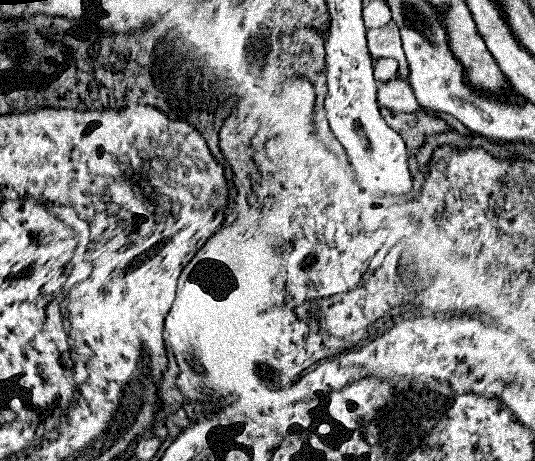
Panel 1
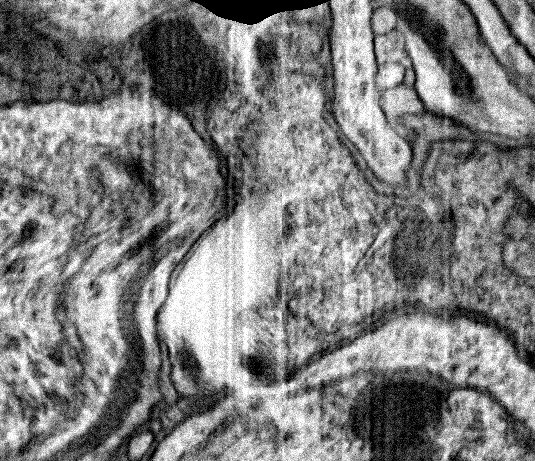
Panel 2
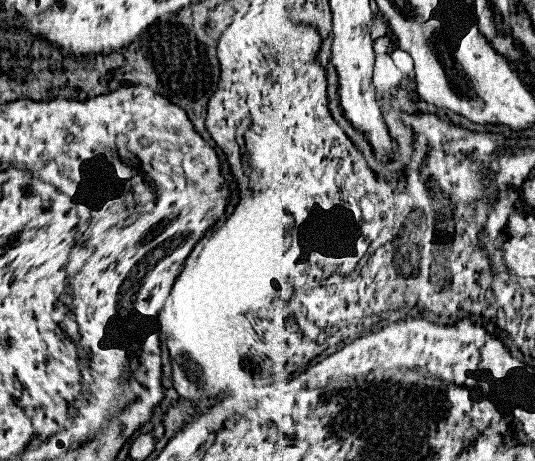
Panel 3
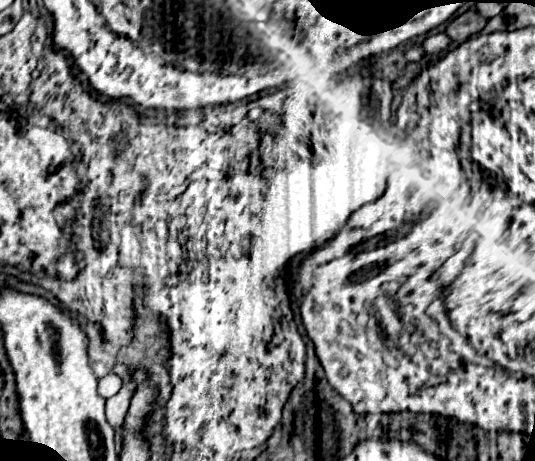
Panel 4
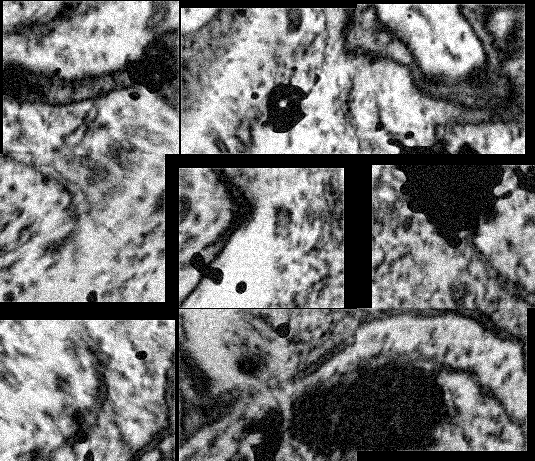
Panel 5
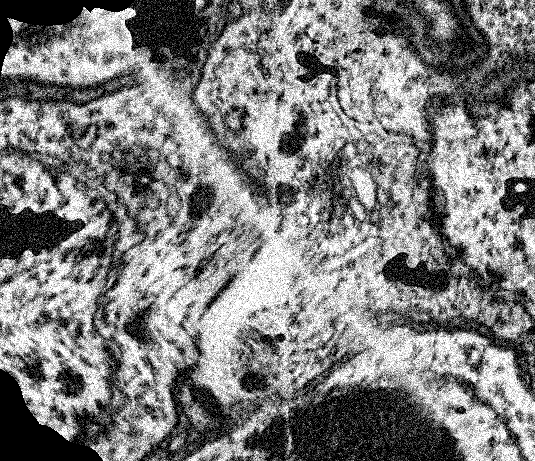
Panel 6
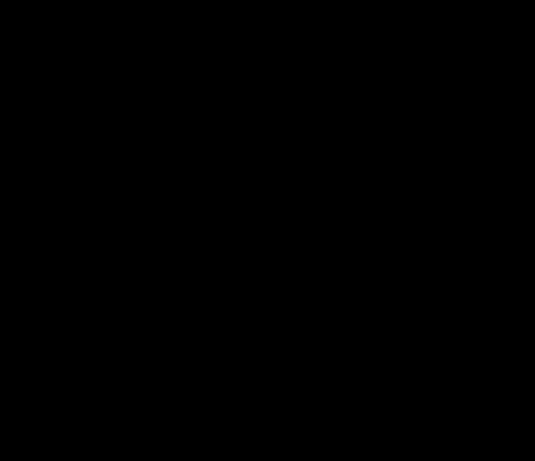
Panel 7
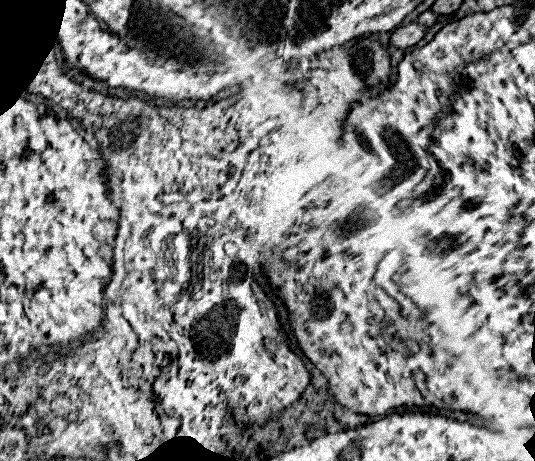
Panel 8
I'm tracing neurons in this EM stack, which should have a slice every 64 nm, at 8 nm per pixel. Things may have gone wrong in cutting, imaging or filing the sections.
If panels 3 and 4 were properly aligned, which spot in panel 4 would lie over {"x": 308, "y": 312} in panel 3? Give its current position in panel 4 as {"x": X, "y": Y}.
{"x": 254, "y": 146}

